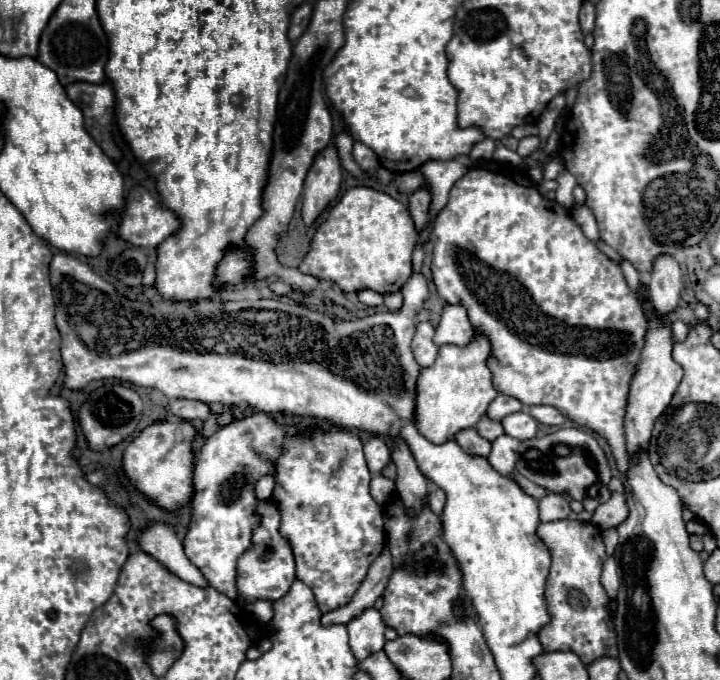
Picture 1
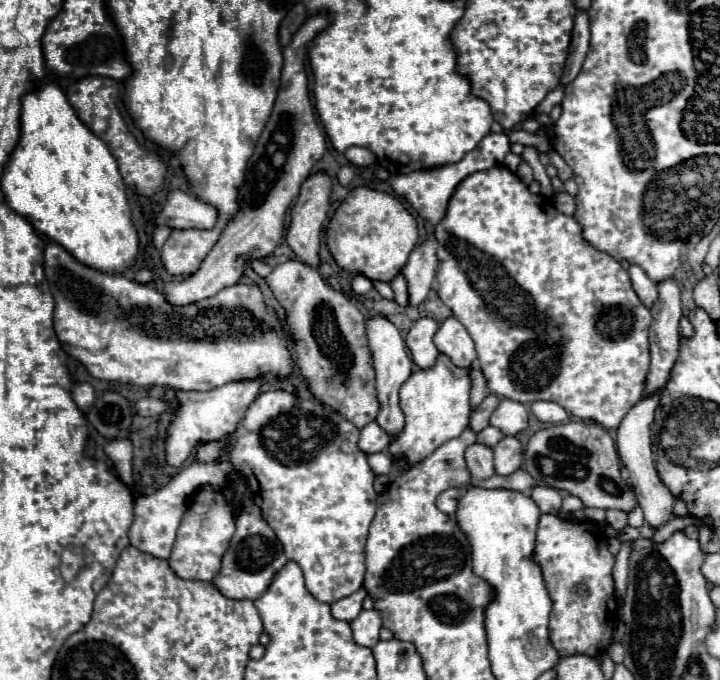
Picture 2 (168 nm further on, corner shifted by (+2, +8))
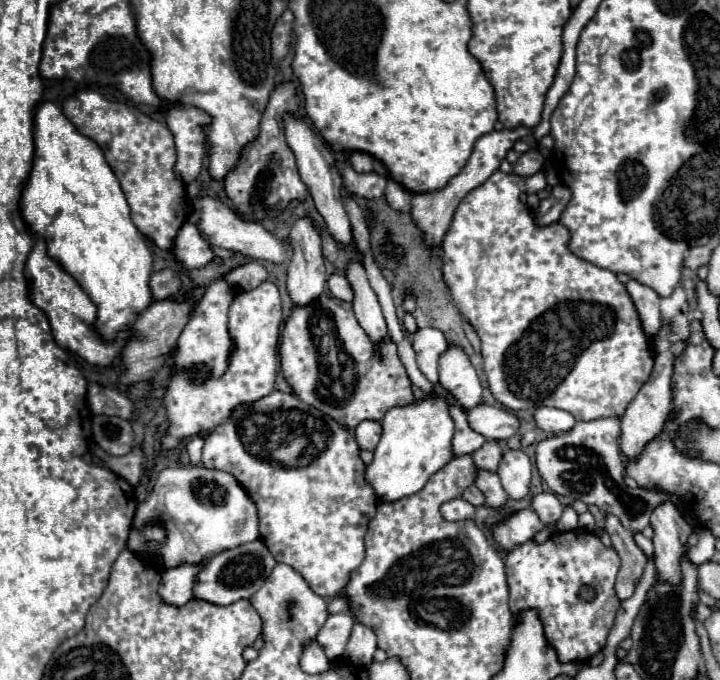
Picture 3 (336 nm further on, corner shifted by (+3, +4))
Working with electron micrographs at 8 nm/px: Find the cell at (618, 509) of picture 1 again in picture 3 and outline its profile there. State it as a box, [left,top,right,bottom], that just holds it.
[605,514,647,600]

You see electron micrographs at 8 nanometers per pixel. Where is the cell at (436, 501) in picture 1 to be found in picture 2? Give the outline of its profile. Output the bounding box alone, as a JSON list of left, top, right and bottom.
[436,488,462,514]

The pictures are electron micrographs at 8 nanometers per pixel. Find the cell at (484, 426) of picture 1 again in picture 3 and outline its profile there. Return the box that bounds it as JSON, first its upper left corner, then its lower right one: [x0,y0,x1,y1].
[473,440,503,472]

